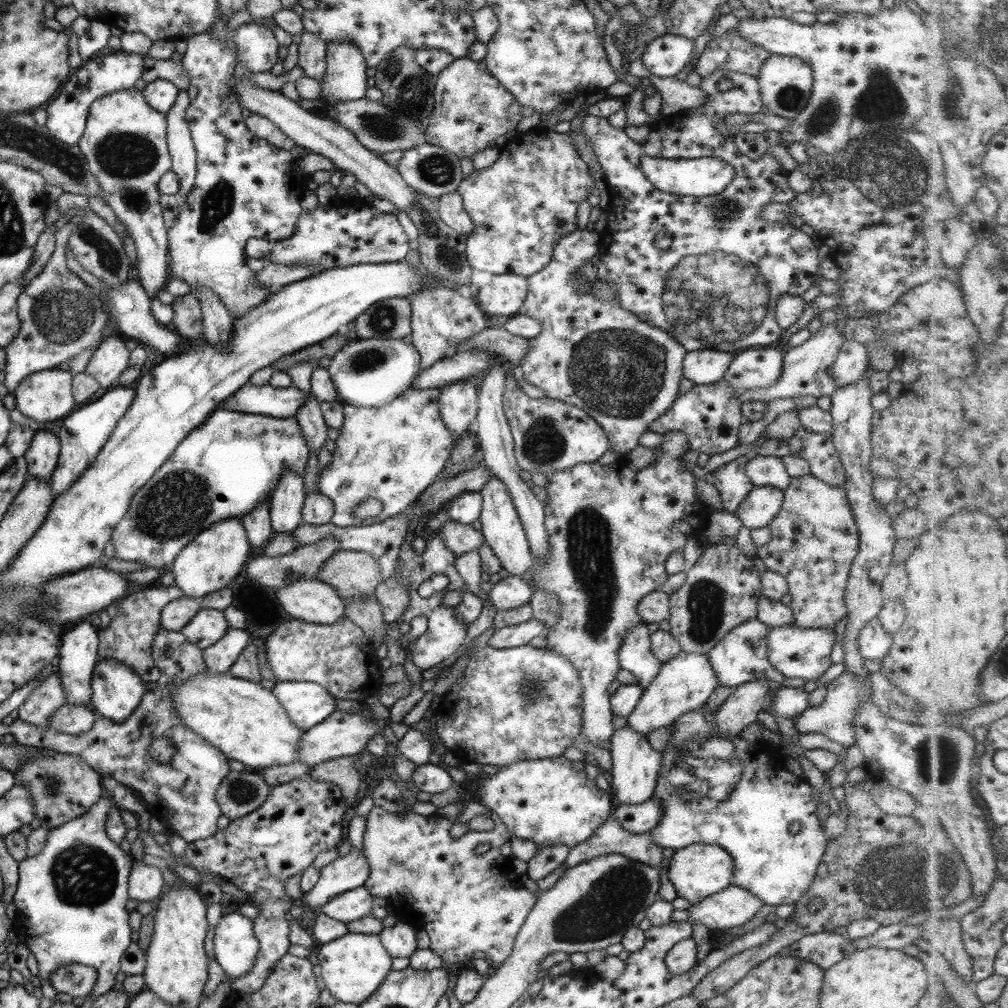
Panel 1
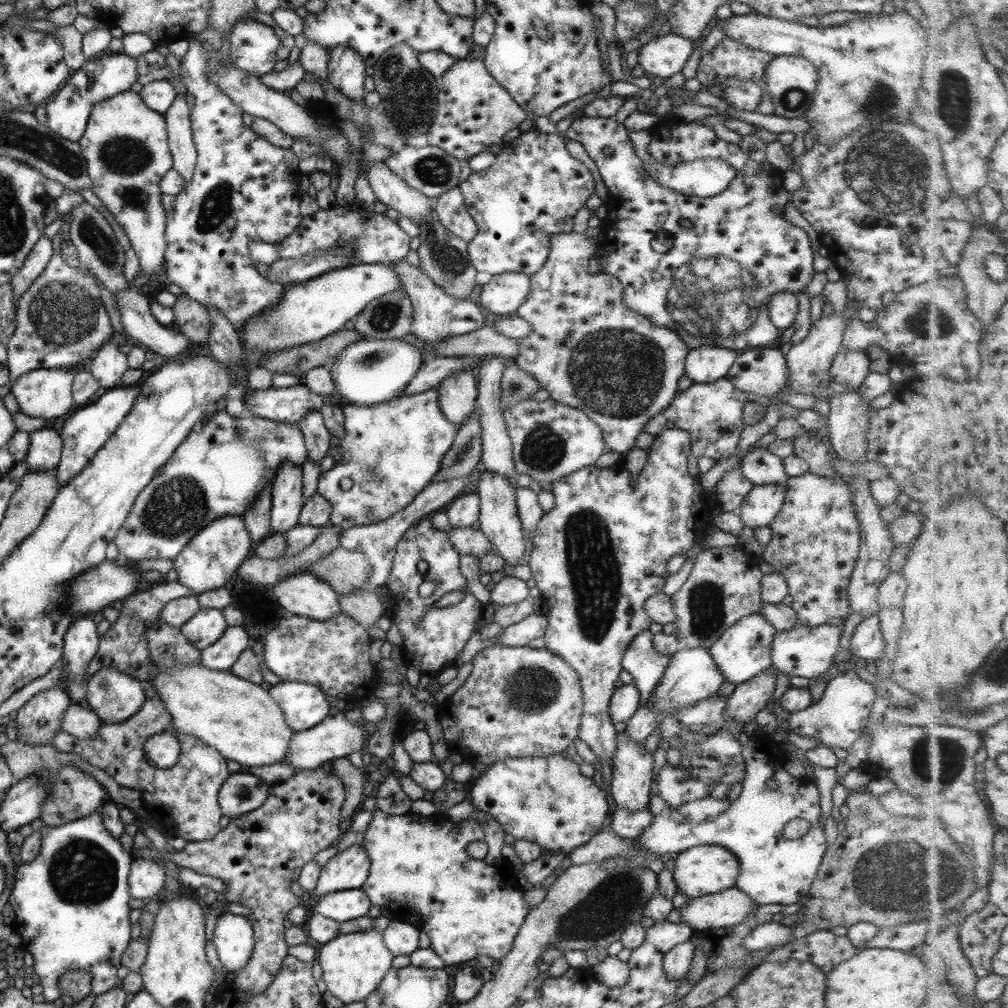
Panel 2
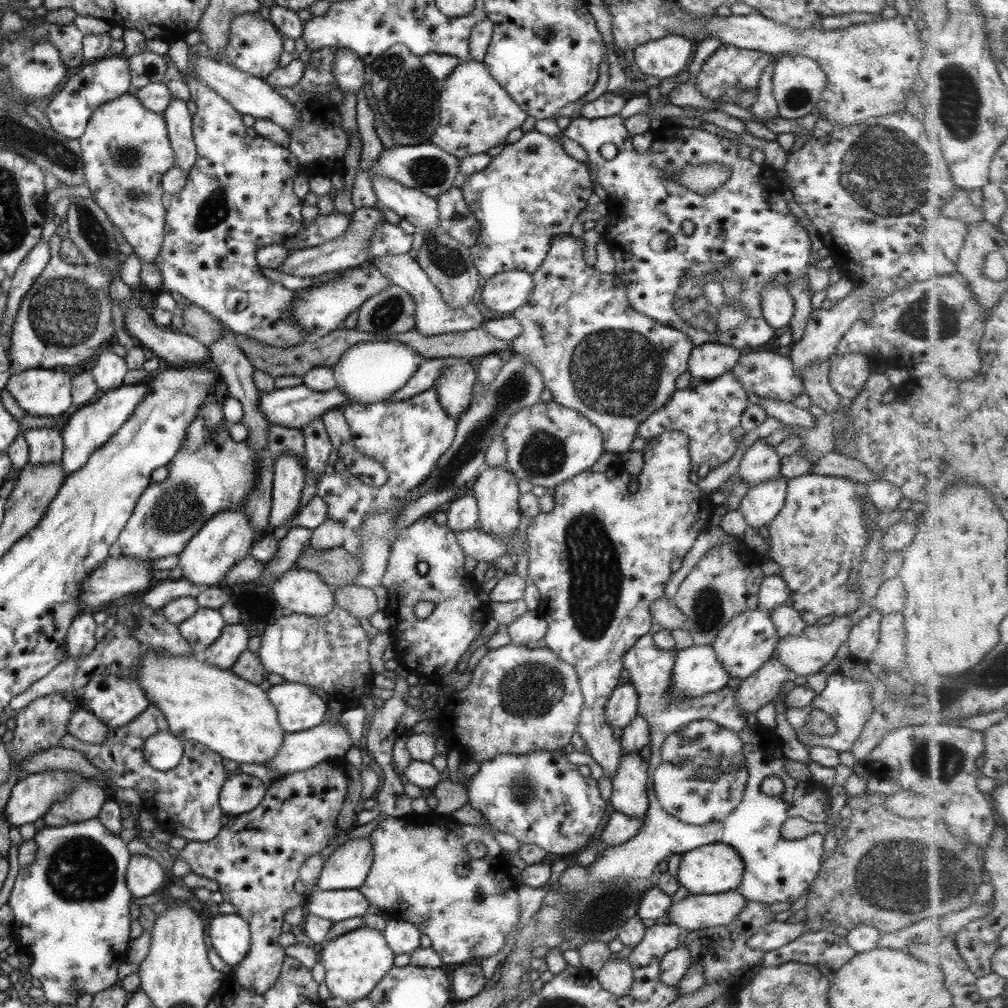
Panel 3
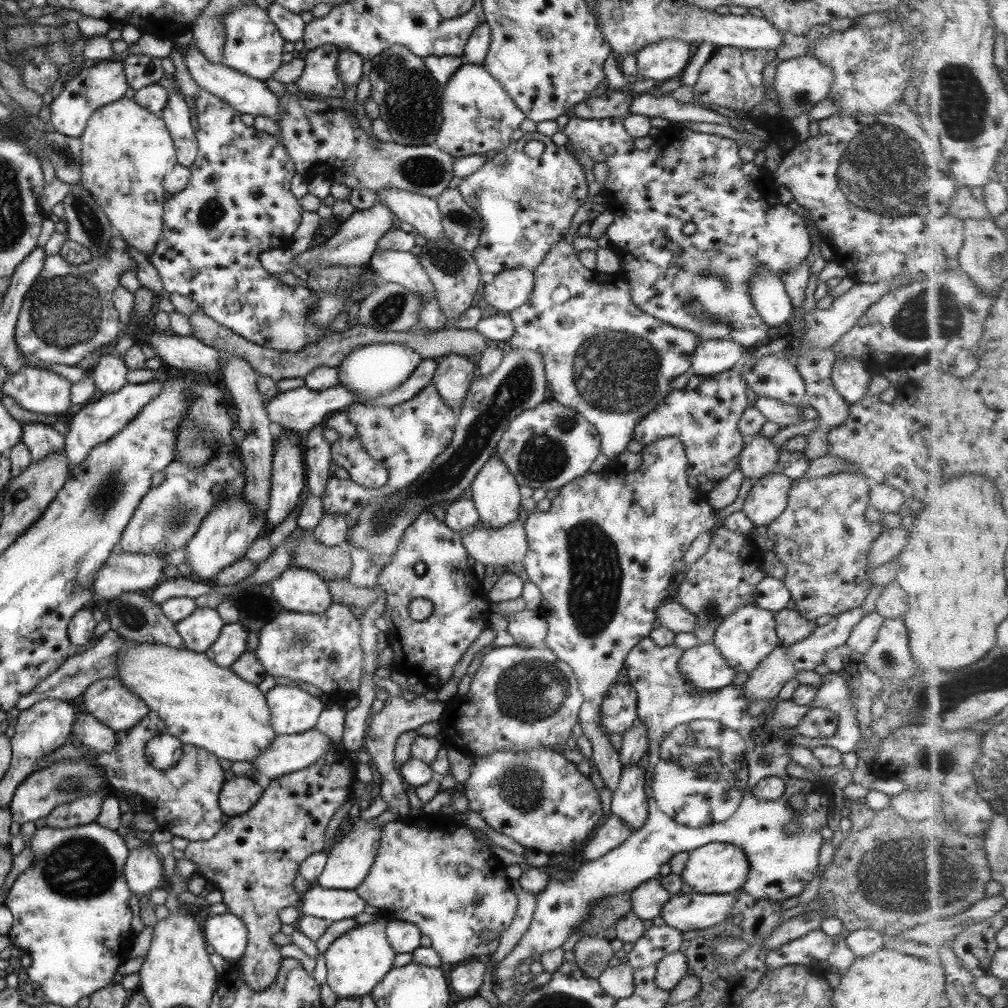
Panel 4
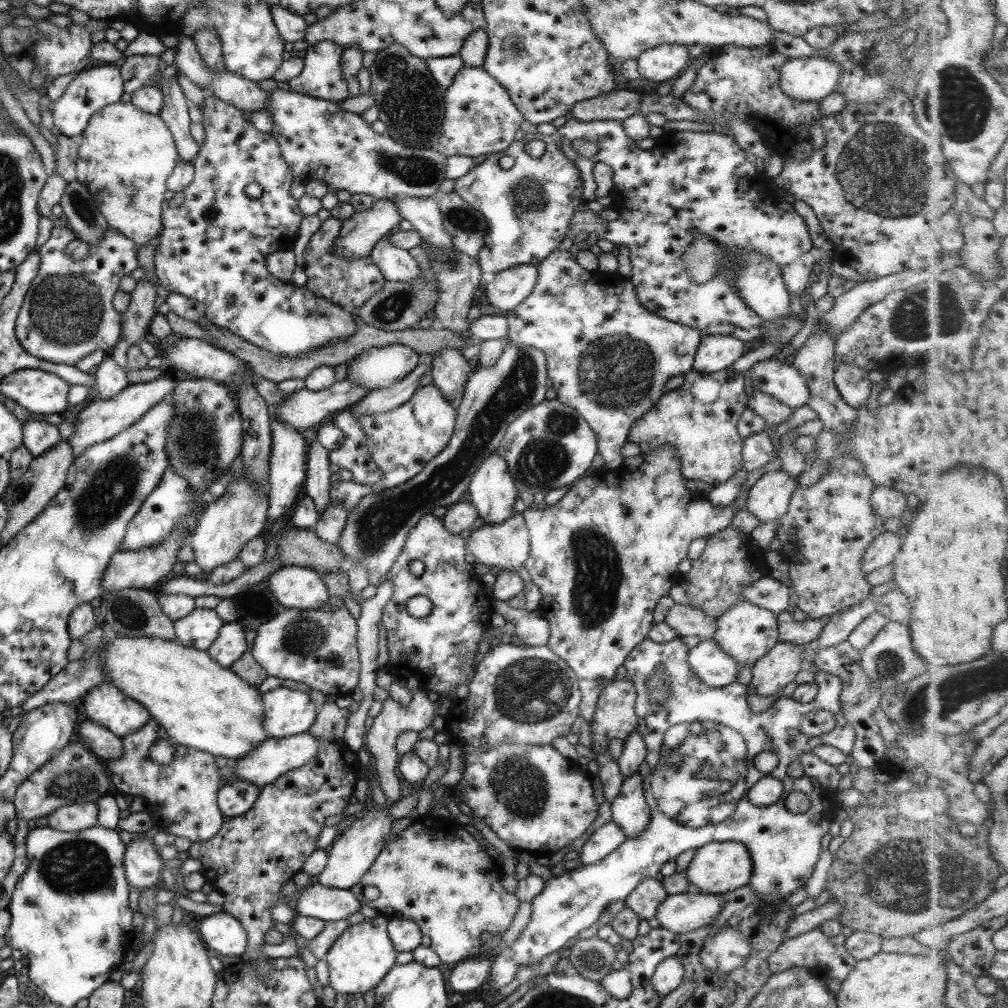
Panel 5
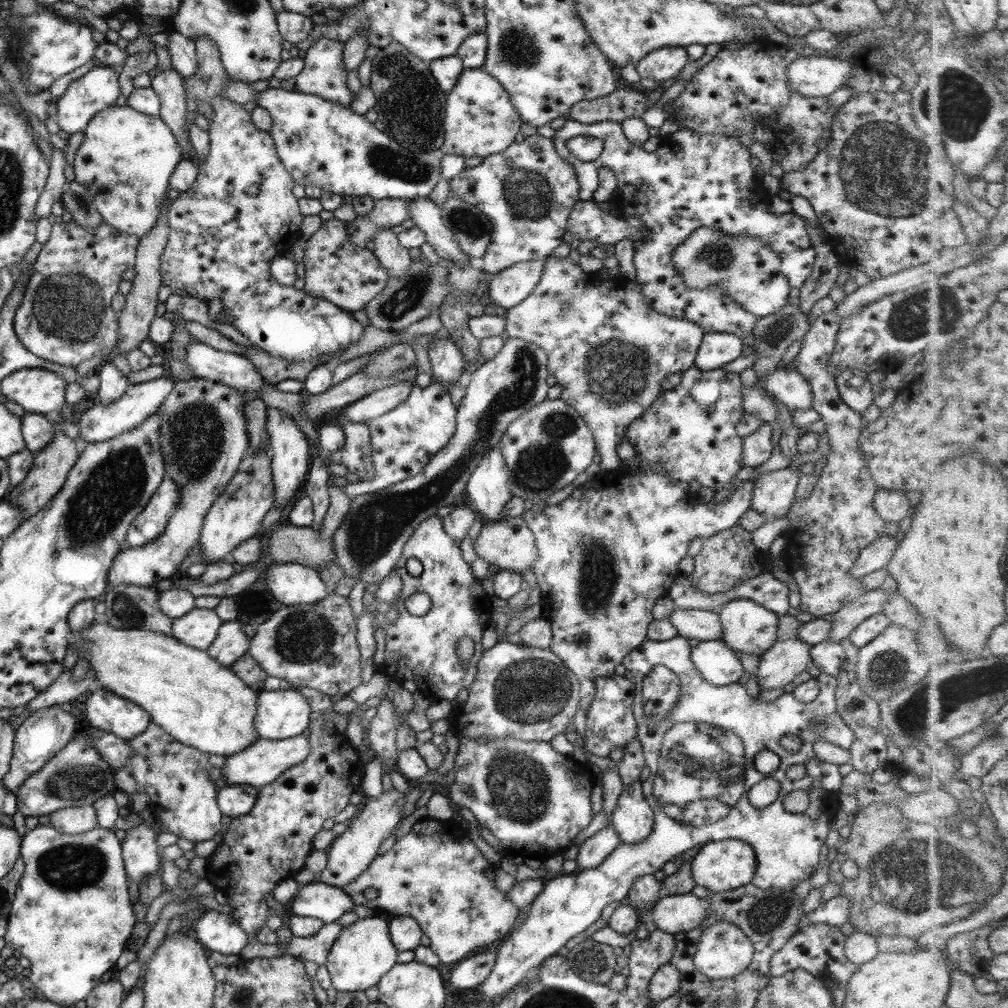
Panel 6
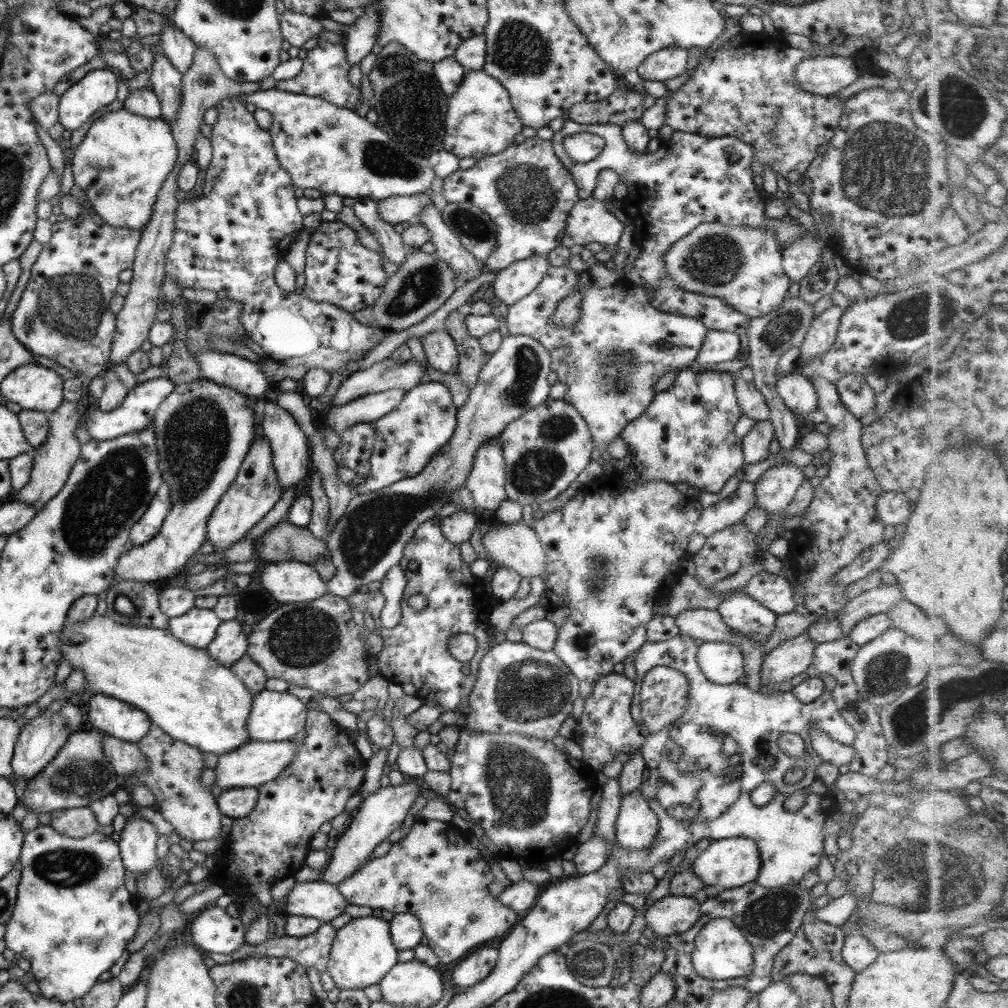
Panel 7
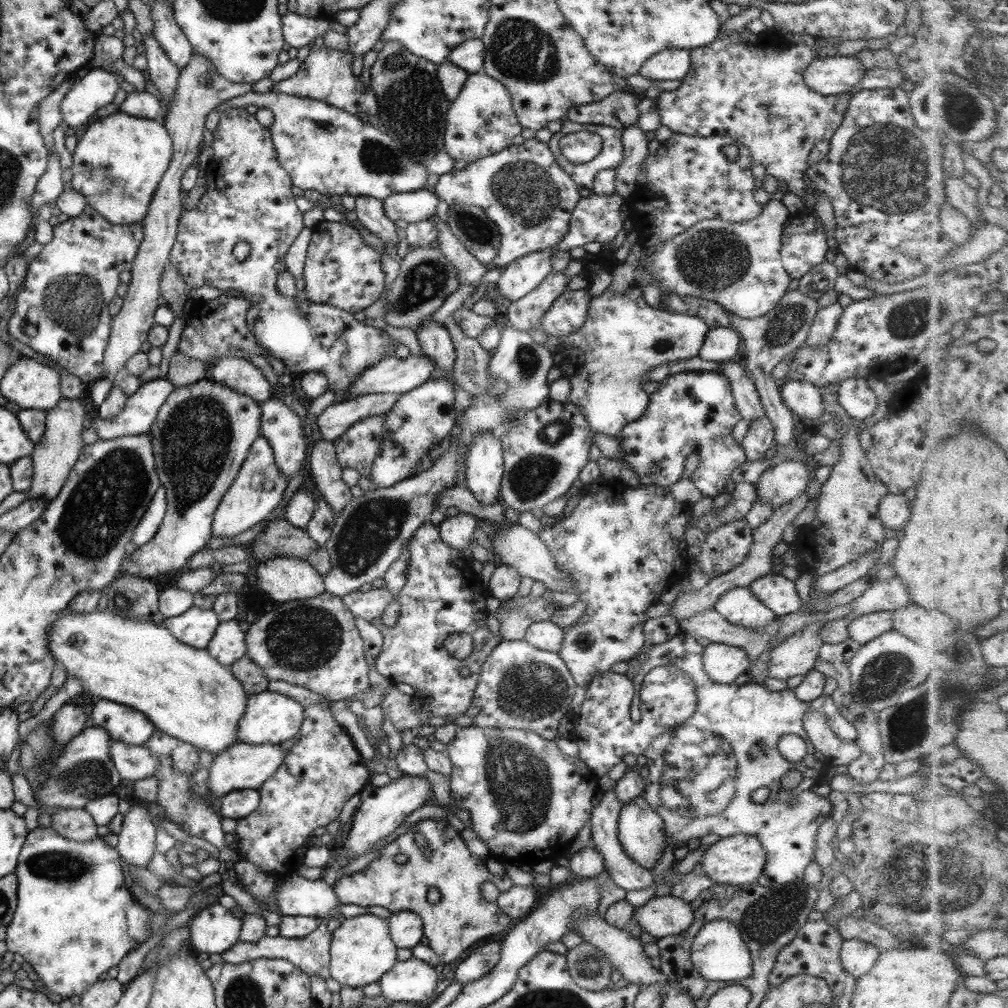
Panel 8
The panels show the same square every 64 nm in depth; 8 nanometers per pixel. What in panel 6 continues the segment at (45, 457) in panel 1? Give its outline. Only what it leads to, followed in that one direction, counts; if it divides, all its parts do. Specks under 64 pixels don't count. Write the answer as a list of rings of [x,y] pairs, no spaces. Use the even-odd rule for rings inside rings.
[[[23,412],[22,420],[23,440],[27,443],[27,451],[32,455],[51,442],[53,436],[53,422],[47,416]]]

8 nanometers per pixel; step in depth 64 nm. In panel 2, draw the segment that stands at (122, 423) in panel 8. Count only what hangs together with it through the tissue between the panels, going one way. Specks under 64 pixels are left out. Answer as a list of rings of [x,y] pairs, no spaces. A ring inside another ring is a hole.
[[[117,386],[108,389],[95,402],[80,406],[80,409],[71,413],[64,421],[61,431],[58,433],[62,440],[60,460],[53,470],[59,488],[81,472],[91,461],[91,457],[95,455],[95,452],[98,452],[99,448],[107,442],[109,436],[115,432],[119,423],[123,421],[123,417],[131,411],[139,391],[139,386]]]

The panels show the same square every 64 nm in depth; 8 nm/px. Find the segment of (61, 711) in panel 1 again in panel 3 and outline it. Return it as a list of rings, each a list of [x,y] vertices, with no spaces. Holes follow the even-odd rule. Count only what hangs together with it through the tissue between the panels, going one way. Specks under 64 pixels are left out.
[[[73,708],[66,732],[76,740],[86,744],[100,744],[106,736],[107,726],[89,711],[81,708]]]

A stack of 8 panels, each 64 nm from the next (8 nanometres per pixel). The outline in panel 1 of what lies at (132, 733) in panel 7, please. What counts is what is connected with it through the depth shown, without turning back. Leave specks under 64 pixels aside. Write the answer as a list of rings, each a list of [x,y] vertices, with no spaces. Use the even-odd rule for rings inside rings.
[[[110,658],[94,664],[90,685],[91,698],[89,698],[88,706],[97,716],[116,723],[123,722],[135,710],[147,689],[147,685],[135,676],[131,668]]]

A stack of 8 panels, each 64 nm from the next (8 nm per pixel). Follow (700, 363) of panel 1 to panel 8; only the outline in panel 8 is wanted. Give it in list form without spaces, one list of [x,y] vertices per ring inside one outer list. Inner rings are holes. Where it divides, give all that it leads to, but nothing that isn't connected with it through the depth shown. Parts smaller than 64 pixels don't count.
[[[725,326],[709,329],[696,355],[701,360],[711,360],[711,362],[731,360],[731,356],[739,348],[737,333],[733,328],[725,328]]]

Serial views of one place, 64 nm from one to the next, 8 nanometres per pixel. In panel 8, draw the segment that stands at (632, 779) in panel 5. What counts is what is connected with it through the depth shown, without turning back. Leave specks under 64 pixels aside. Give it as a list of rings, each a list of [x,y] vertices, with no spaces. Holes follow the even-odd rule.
[[[635,797],[619,811],[617,840],[633,862],[651,872],[665,848],[663,820],[641,797]]]

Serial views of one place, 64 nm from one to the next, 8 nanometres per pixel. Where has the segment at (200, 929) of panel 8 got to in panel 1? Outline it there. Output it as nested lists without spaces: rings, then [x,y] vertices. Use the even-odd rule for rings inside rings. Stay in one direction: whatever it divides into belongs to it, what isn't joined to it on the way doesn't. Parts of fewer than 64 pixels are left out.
[[[233,911],[221,915],[214,927],[213,956],[228,982],[243,977],[255,963],[258,952],[252,920]]]

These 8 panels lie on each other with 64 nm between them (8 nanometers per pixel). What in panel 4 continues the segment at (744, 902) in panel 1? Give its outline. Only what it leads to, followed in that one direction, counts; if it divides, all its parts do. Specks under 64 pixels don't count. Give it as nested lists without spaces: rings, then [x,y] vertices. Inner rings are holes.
[[[693,890],[690,893],[679,892],[669,896],[659,917],[665,925],[683,934],[723,922],[733,904],[735,897],[731,893],[712,895],[695,893]]]

